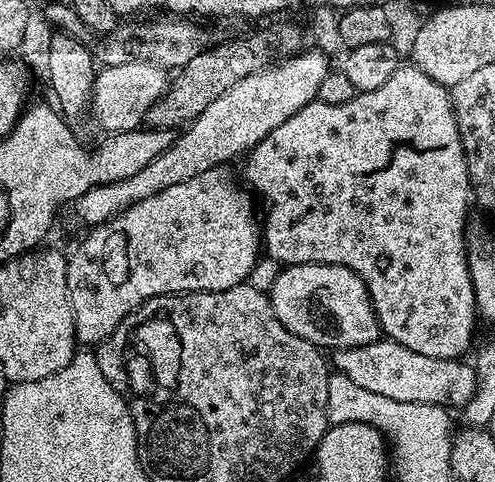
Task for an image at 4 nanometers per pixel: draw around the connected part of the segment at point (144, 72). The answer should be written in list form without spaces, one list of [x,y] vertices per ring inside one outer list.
[[[124,59],[111,62],[108,68],[100,67],[95,73],[91,88],[89,112],[107,132],[122,134],[134,132],[146,121],[149,106],[162,98],[169,87],[168,69],[150,64],[148,60]]]

